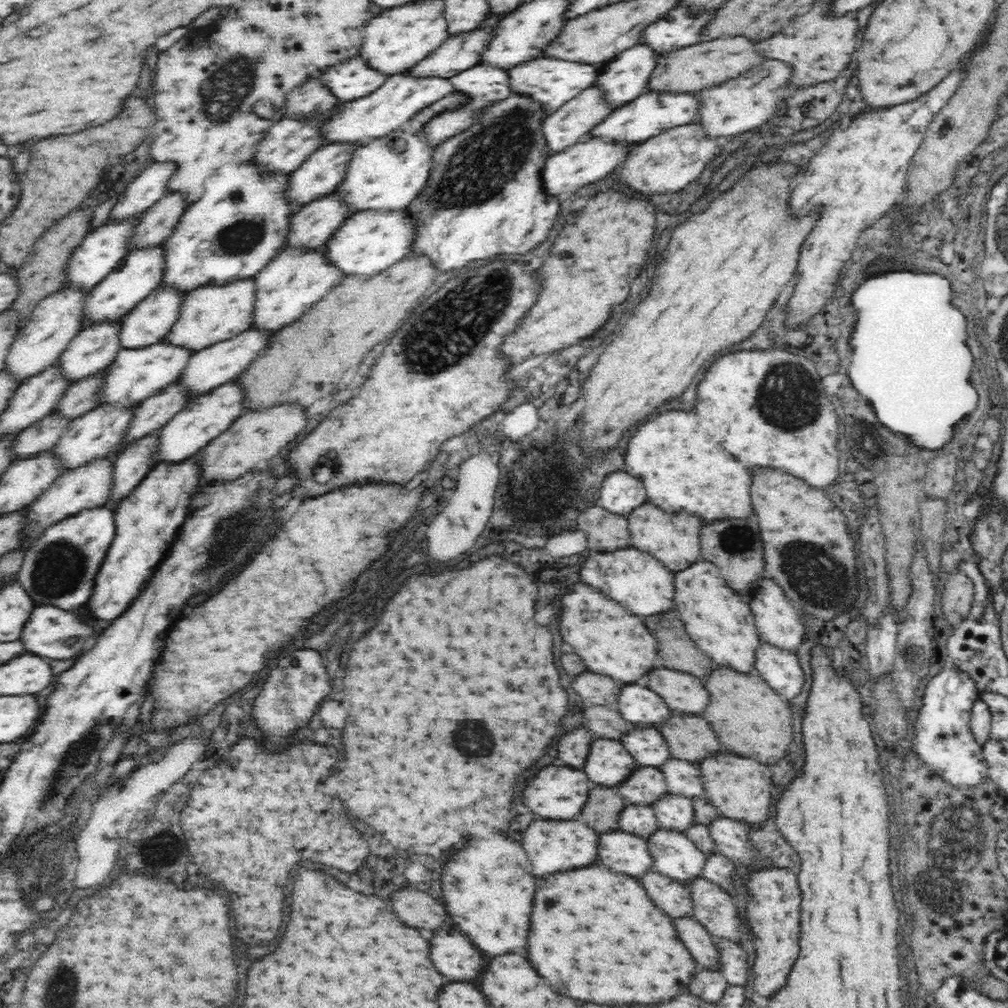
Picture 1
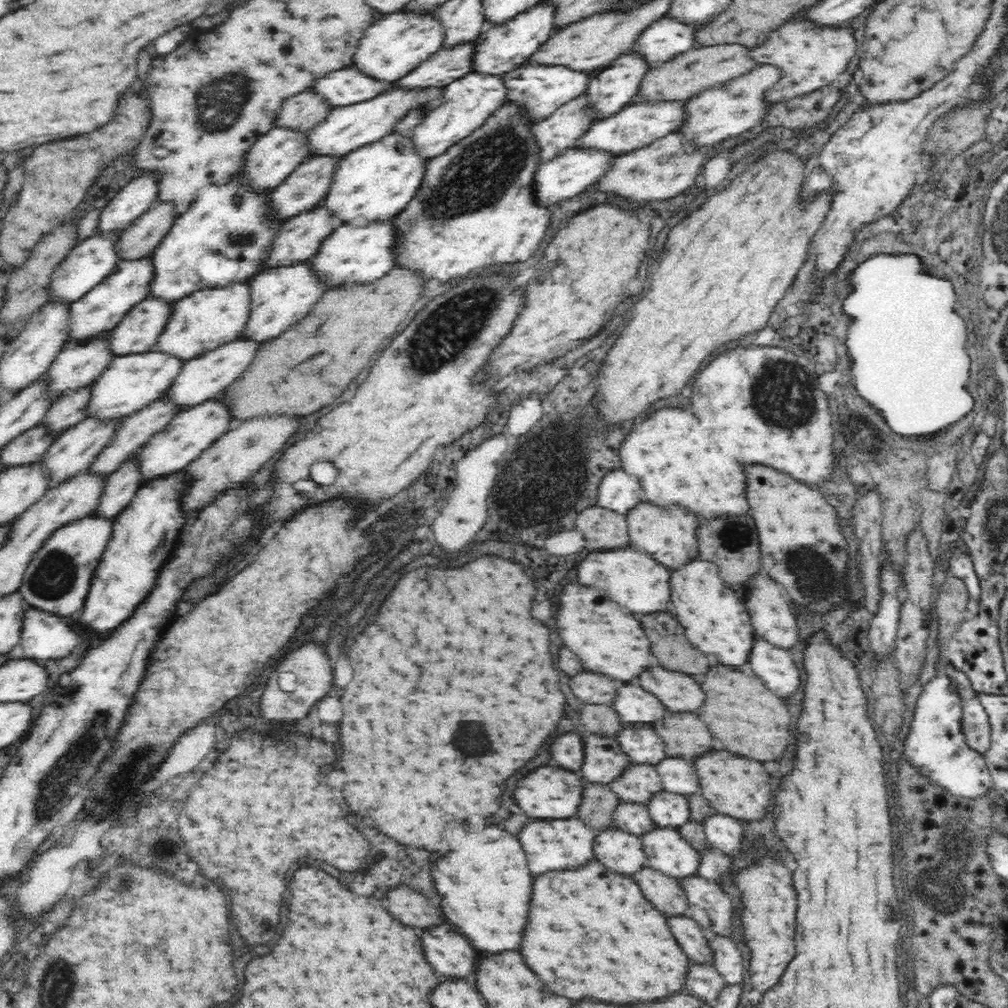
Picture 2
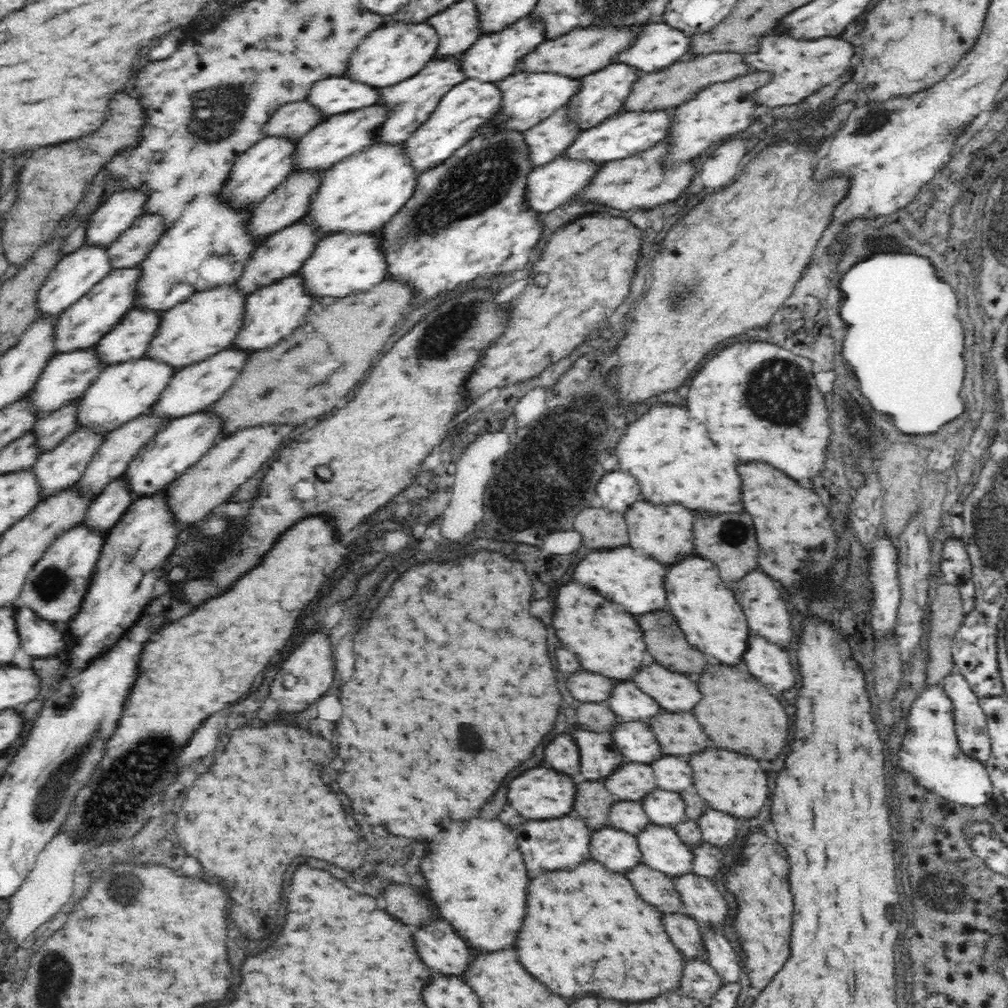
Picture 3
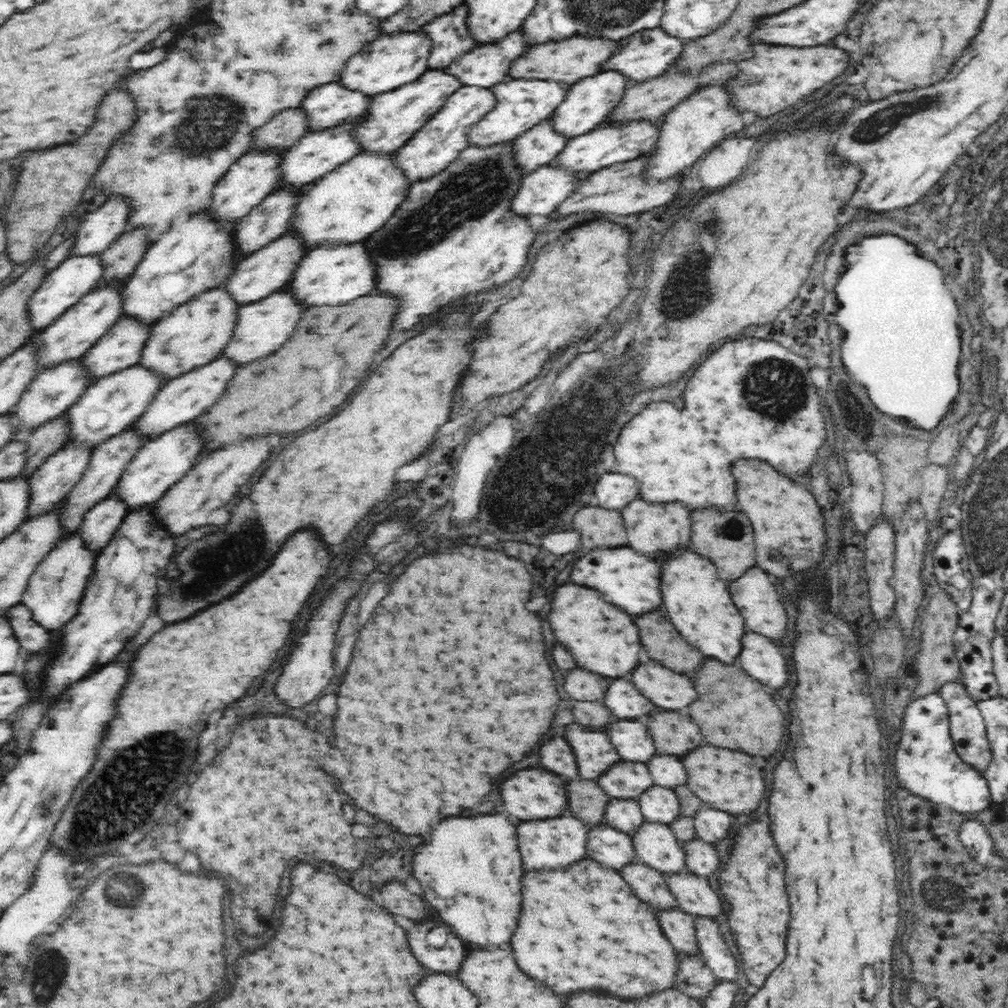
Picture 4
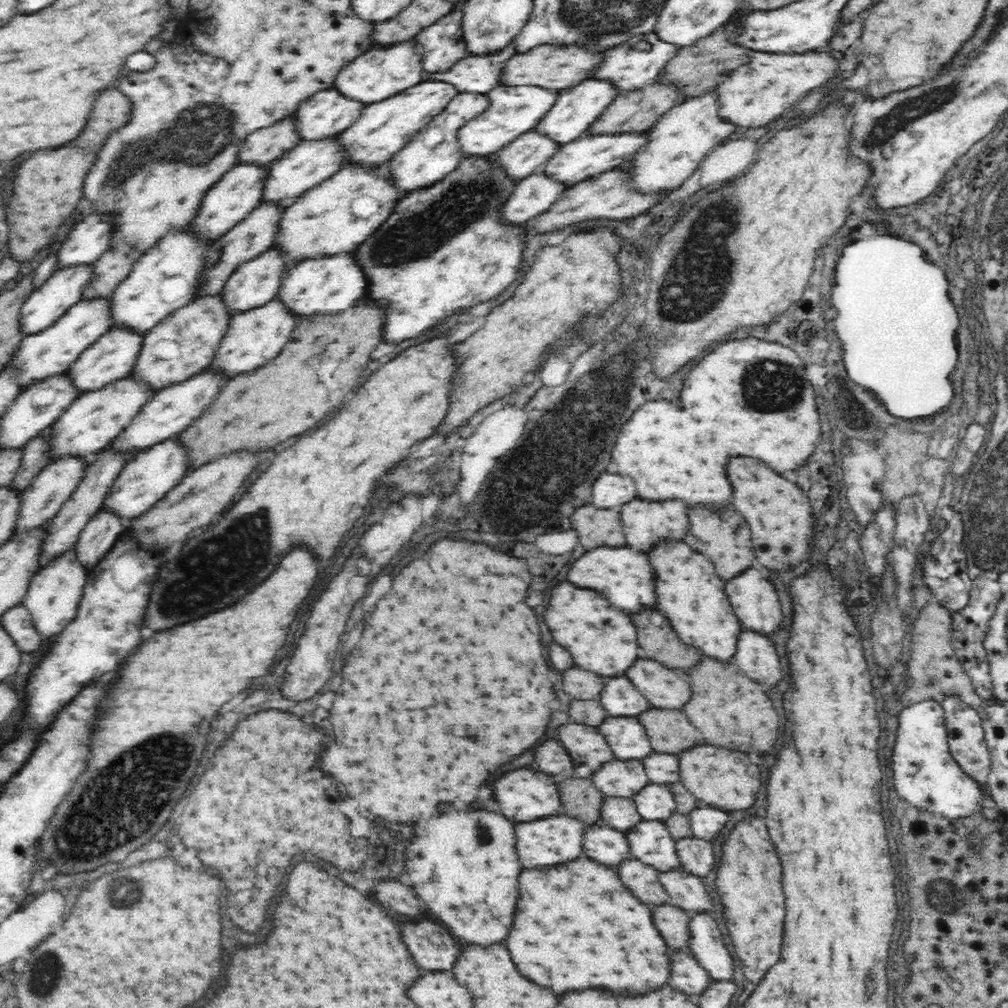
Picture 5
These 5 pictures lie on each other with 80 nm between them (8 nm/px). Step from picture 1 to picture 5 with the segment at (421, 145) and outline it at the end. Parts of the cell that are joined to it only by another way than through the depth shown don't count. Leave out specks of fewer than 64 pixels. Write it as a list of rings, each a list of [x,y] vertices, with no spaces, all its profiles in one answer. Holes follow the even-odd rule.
[[[346,163],[338,172],[289,202],[274,245],[282,247],[292,264],[324,253],[356,251],[388,220],[397,203],[406,196],[406,192],[394,183],[386,166]]]

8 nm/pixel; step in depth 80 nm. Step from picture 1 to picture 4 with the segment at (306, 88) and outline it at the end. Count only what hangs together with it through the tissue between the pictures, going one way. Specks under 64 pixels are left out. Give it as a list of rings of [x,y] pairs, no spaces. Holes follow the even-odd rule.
[[[285,108],[262,127],[257,128],[254,149],[284,149],[295,146],[310,131],[310,117],[305,108]]]

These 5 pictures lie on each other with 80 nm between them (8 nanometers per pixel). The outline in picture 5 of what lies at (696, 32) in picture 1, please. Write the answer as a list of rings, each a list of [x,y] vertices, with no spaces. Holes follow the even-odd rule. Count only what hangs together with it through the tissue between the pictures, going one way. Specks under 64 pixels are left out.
[[[656,30],[640,34],[640,36],[628,39],[628,42],[624,42],[620,46],[608,48],[604,54],[602,64],[594,70],[592,77],[612,79],[622,93],[639,89],[657,80],[666,63],[678,54],[679,49],[678,45],[660,39]]]

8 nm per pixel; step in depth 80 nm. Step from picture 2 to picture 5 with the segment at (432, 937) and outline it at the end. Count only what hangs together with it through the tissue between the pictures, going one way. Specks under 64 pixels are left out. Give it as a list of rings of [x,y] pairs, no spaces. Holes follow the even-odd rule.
[[[420,922],[420,924],[410,924],[402,926],[404,942],[408,950],[412,952],[414,960],[418,966],[426,970],[452,970],[458,956],[460,956],[460,946],[456,938],[452,938],[440,924],[433,922]],[[440,928],[440,938],[444,940],[442,944],[432,944],[430,936]]]

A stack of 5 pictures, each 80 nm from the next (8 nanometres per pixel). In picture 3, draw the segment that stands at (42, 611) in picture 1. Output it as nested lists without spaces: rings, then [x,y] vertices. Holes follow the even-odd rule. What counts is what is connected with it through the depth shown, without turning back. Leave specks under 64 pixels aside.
[[[18,607],[16,615],[22,650],[34,658],[60,656],[70,648],[70,638],[54,622],[40,617],[34,609]]]

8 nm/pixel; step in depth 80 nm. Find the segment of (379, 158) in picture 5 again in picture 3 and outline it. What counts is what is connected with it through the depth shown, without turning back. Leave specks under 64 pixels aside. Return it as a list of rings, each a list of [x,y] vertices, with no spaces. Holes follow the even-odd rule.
[[[450,53],[443,57],[430,59],[423,67],[412,76],[404,80],[381,88],[380,101],[390,107],[390,118],[384,122],[384,127],[379,133],[379,142],[385,144],[406,143],[421,124],[426,122],[429,114],[436,108],[439,100],[446,91],[460,81],[466,79],[466,73],[462,69],[462,53]]]

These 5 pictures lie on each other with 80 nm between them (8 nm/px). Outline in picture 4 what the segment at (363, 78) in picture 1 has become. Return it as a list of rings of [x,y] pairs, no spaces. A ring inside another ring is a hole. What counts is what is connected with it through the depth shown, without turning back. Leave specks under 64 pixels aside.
[[[330,81],[314,87],[301,104],[310,117],[310,132],[364,115],[372,95],[346,87],[342,81]]]

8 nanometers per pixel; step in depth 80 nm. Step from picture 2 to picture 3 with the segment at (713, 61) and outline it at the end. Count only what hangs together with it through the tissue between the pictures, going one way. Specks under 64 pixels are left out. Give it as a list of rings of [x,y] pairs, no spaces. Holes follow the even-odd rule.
[[[690,51],[672,64],[657,71],[643,73],[634,84],[622,110],[676,108],[700,92],[702,88],[716,84],[716,82],[726,83],[736,77],[754,72],[754,67],[744,60],[744,56],[745,54],[740,51],[714,51],[711,53],[692,53]]]

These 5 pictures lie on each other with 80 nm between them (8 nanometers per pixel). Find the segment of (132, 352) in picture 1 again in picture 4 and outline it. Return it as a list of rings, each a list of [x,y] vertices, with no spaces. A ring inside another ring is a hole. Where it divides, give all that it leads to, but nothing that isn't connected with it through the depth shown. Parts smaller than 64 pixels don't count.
[[[142,363],[131,364],[116,372],[99,376],[66,412],[72,425],[68,440],[76,439],[96,448],[107,438],[136,423],[166,382],[164,373],[158,373]]]

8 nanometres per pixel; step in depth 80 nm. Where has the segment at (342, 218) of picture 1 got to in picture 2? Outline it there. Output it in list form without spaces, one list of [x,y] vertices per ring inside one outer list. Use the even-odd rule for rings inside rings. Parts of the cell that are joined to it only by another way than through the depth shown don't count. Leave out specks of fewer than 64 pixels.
[[[322,204],[290,217],[280,226],[280,230],[274,238],[274,246],[270,250],[270,256],[264,262],[263,268],[274,268],[275,265],[285,265],[292,261],[306,261],[313,258],[317,254],[318,248],[322,246],[322,242],[341,224],[342,221],[336,217],[336,213]]]

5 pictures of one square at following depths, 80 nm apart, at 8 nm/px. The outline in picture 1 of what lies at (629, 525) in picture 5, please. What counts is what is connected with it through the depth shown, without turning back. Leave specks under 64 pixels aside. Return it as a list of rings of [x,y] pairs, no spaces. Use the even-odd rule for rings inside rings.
[[[644,504],[642,508],[638,508],[638,512],[632,512],[628,516],[628,524],[630,524],[630,534],[634,538],[632,540],[634,546],[650,552],[654,558],[658,558],[672,572],[686,570],[694,562],[698,562],[702,522],[696,516],[688,516],[684,512],[668,514],[652,504]]]

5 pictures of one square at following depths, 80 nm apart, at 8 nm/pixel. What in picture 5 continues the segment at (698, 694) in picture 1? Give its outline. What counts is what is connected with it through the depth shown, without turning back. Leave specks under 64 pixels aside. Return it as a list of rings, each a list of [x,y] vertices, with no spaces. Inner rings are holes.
[[[638,660],[638,664],[626,674],[656,708],[676,710],[692,698],[690,684],[674,670],[668,670],[654,660]]]

